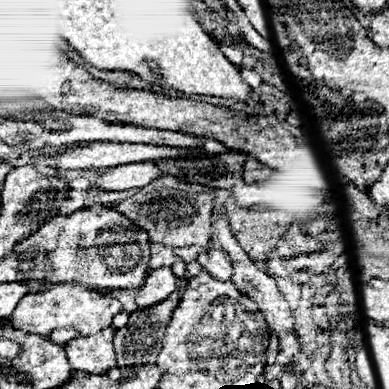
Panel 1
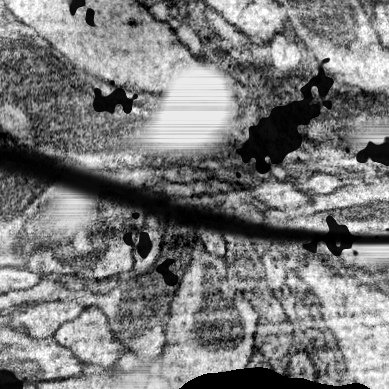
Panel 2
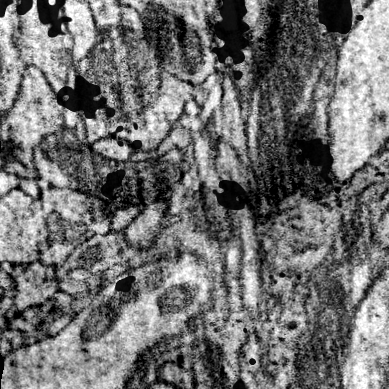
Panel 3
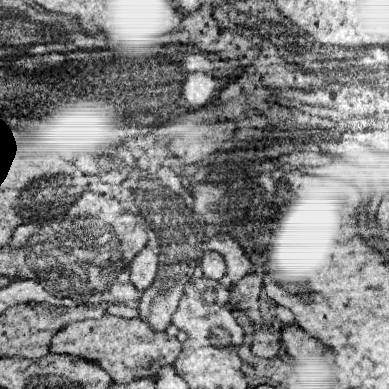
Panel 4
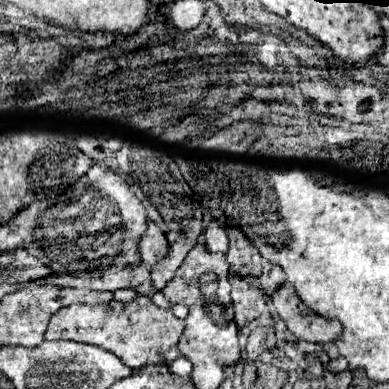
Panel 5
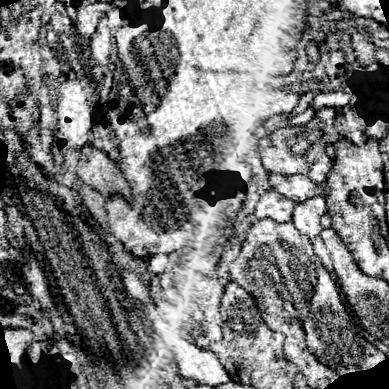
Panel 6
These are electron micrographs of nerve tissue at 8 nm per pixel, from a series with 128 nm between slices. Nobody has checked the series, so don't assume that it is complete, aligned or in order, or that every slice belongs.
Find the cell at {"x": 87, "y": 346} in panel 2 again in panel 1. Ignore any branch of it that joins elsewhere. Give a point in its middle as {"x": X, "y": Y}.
{"x": 96, "y": 355}

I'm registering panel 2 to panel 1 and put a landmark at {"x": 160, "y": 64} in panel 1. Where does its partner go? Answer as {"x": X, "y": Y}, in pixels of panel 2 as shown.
{"x": 140, "y": 89}

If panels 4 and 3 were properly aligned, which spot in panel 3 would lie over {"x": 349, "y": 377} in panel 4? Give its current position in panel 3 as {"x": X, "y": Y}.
{"x": 27, "y": 365}

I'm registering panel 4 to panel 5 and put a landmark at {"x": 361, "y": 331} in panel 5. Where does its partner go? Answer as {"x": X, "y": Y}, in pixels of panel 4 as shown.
{"x": 360, "y": 350}

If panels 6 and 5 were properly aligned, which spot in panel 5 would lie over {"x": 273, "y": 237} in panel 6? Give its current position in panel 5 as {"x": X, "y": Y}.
{"x": 125, "y": 232}

